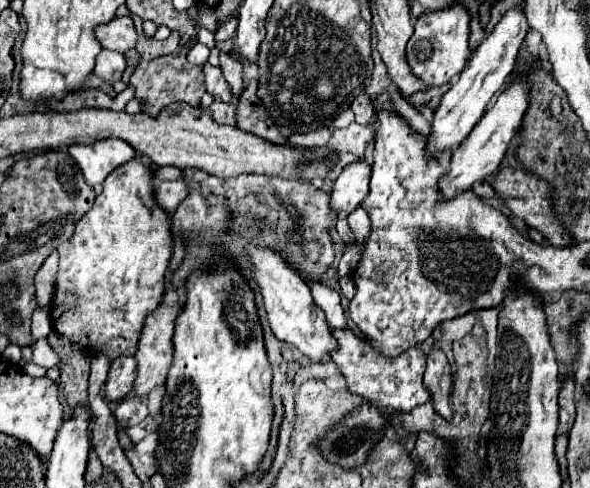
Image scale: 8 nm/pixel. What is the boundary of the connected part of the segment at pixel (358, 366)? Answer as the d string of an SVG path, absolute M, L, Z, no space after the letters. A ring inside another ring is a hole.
M332 330L332 334L340 342L340 348L332 352L332 360L344 374L350 392L370 400L372 404L384 410L396 410L396 412L410 412L412 408L426 404L430 400L430 392L428 388L424 388L422 382L422 374L426 368L426 358L422 350L408 348L404 356L388 360L386 356L380 356L380 352L376 352L376 348L372 348L364 338L354 336L350 330Z

